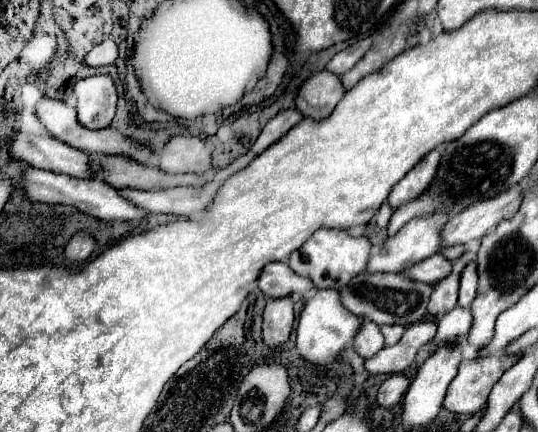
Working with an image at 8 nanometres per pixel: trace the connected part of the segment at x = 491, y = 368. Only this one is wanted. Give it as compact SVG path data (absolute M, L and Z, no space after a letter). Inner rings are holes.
M480 356L480 358L472 358L472 360L462 360L458 366L458 374L454 376L454 380L448 386L446 398L444 398L444 408L448 412L454 414L474 414L480 408L484 408L488 392L492 388L492 384L514 364L516 360L508 358L508 356Z

